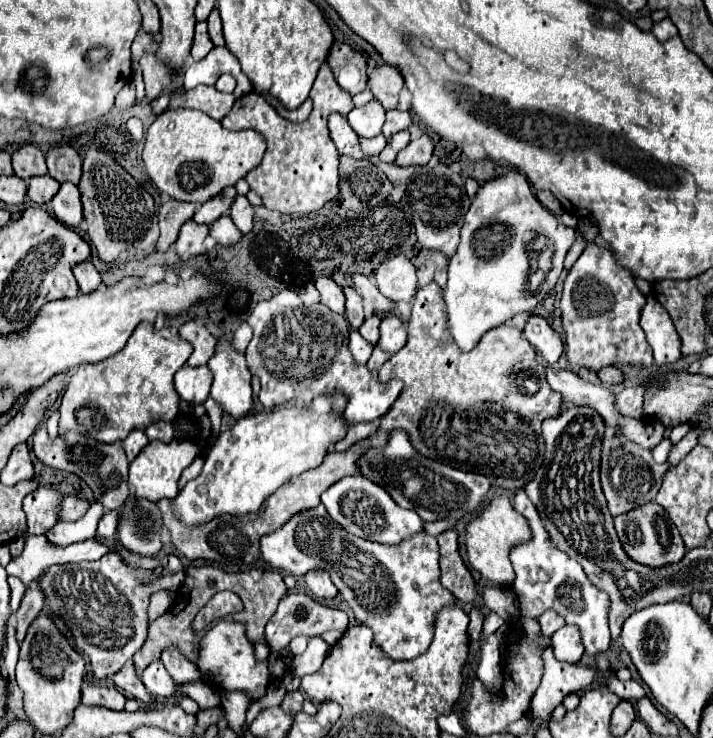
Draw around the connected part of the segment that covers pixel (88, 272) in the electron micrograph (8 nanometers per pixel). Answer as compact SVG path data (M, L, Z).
M82 261L82 263L76 263L72 267L72 273L78 281L78 287L82 293L90 293L90 291L96 291L100 285L102 285L102 279L100 279L100 273L94 269L94 265L90 261Z

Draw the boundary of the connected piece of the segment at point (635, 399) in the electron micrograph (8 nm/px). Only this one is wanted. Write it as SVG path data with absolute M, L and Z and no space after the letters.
M636 385L636 387L624 389L620 395L616 395L618 411L620 411L622 415L630 415L630 417L644 417L644 413L642 413L644 391L648 391L648 387Z

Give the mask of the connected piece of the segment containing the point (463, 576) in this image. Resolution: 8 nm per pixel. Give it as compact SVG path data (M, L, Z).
M448 529L444 533L440 533L438 537L438 545L440 545L440 583L458 599L464 603L472 603L478 593L476 593L476 585L474 579L468 571L468 567L464 565L460 553L458 553L458 541L456 541L456 531Z

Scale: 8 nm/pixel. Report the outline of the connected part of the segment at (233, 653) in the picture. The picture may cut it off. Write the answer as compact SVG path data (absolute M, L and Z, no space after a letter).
M218 621L200 641L198 659L194 663L200 673L210 675L212 683L224 691L244 691L250 697L250 703L266 695L270 685L268 661L258 661L254 655L254 645L246 637L244 625L232 621Z

